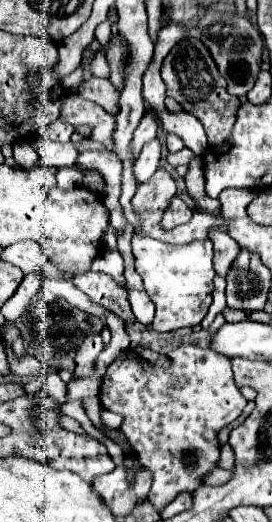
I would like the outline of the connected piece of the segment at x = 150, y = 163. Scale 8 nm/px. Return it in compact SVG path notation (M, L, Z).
M155 138L143 146L143 150L133 166L133 174L137 178L137 184L145 182L145 178L151 178L151 174L155 174L155 170L159 166L159 158L161 158L161 142Z

